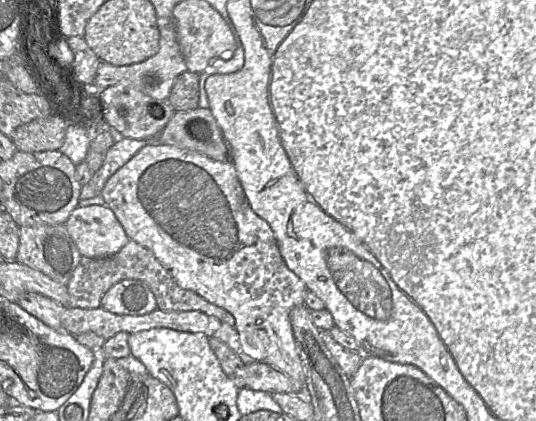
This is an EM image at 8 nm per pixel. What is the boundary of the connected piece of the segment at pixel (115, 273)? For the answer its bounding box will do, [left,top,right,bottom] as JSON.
[66,240,235,326]

